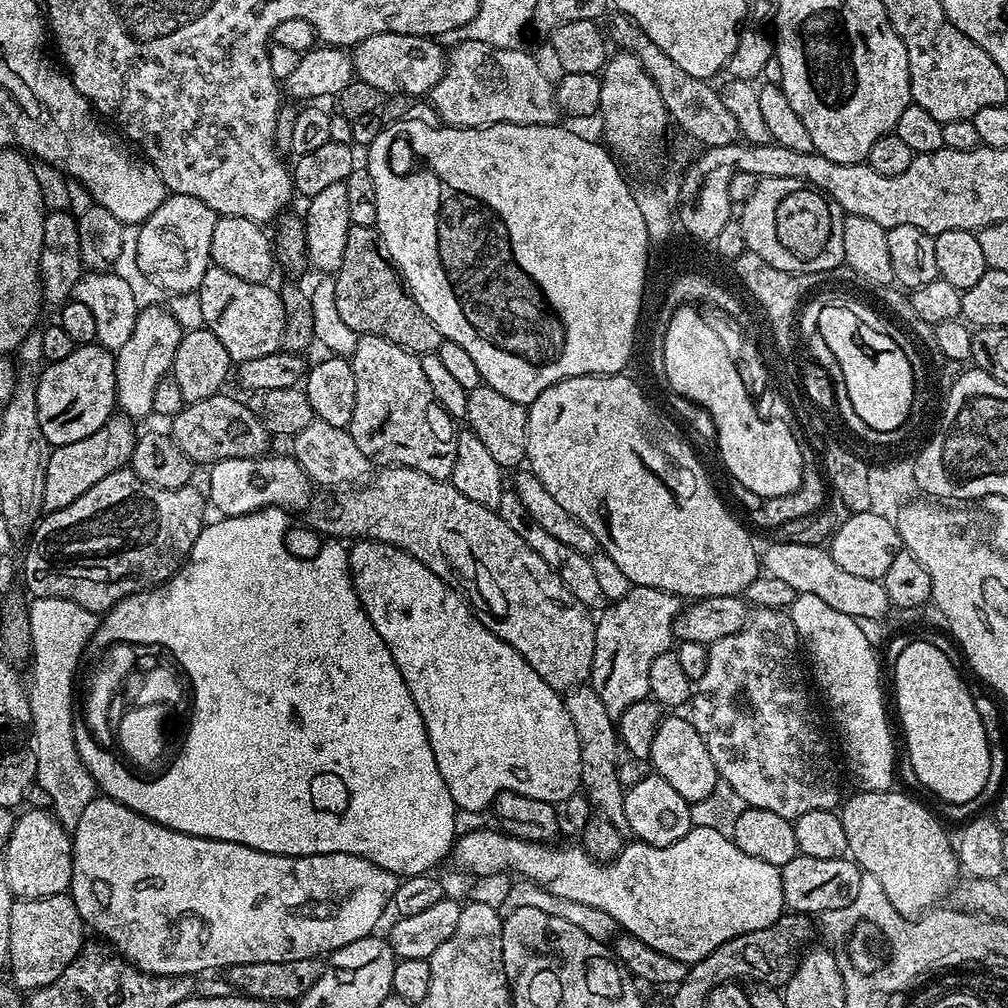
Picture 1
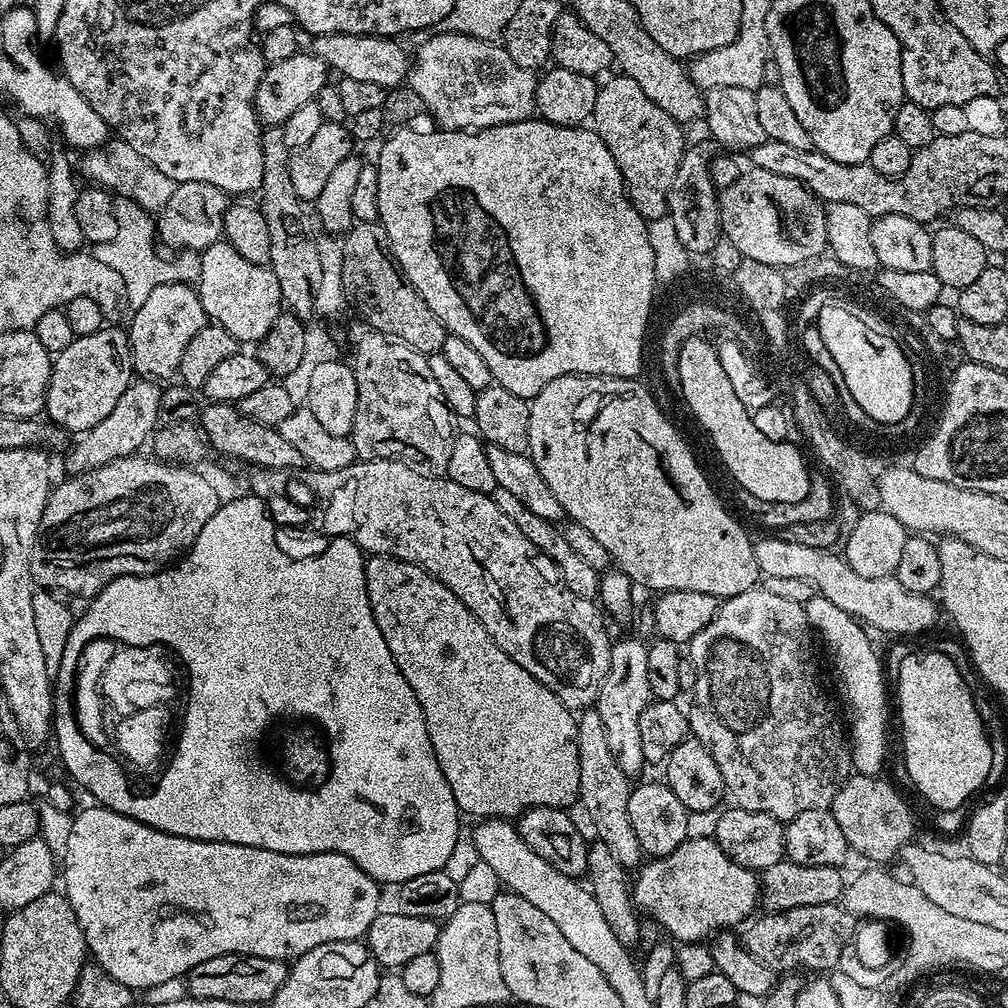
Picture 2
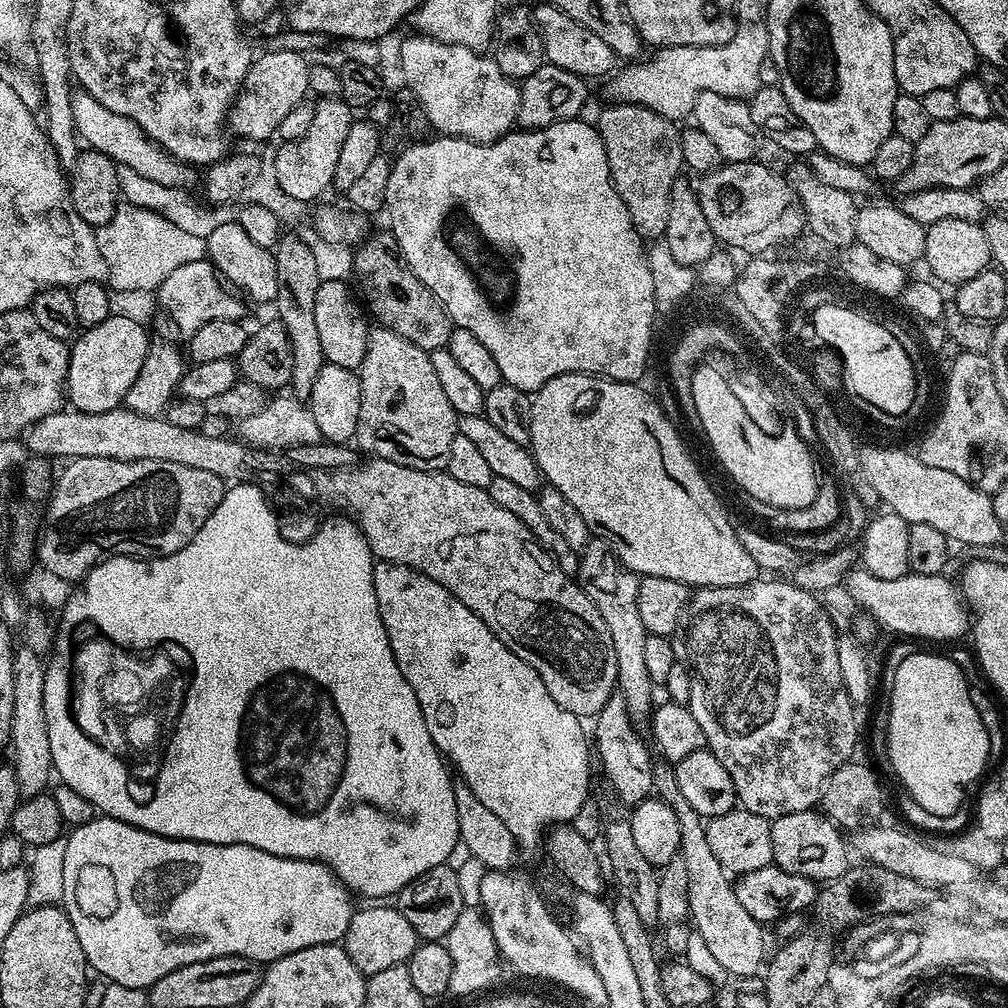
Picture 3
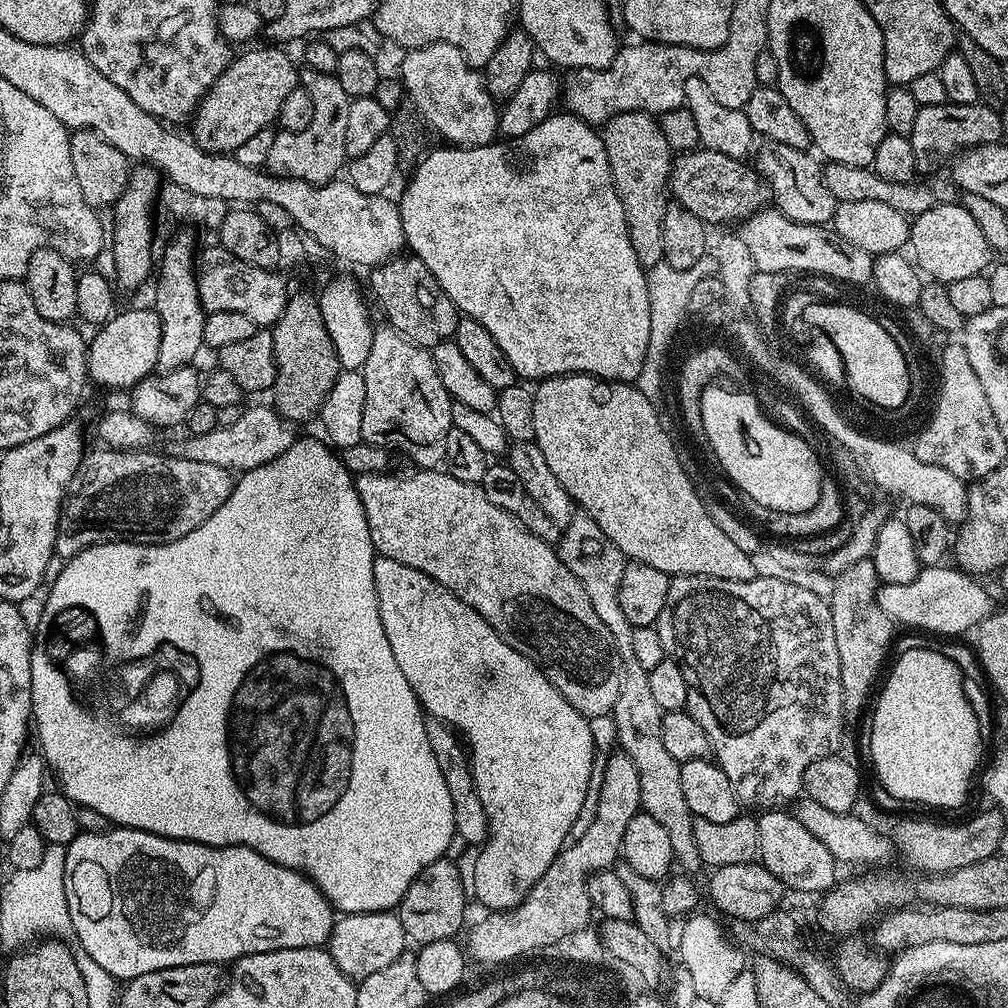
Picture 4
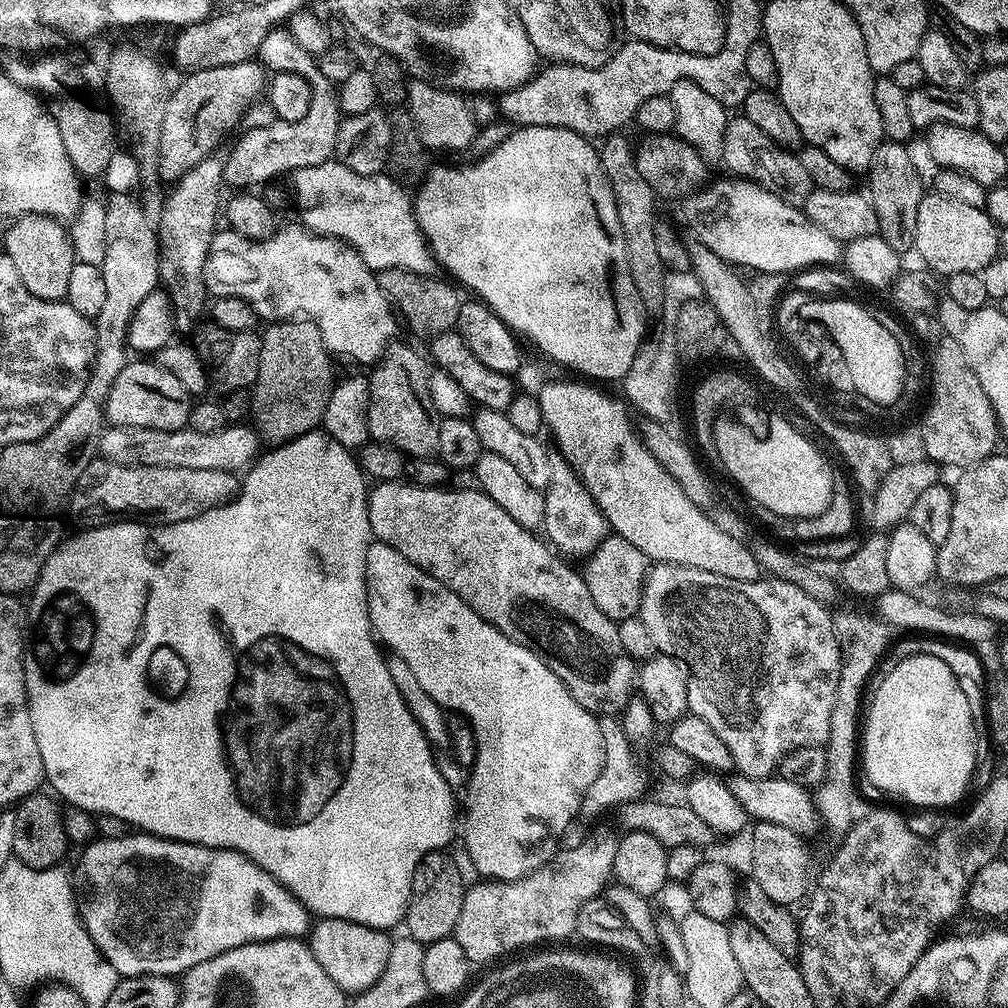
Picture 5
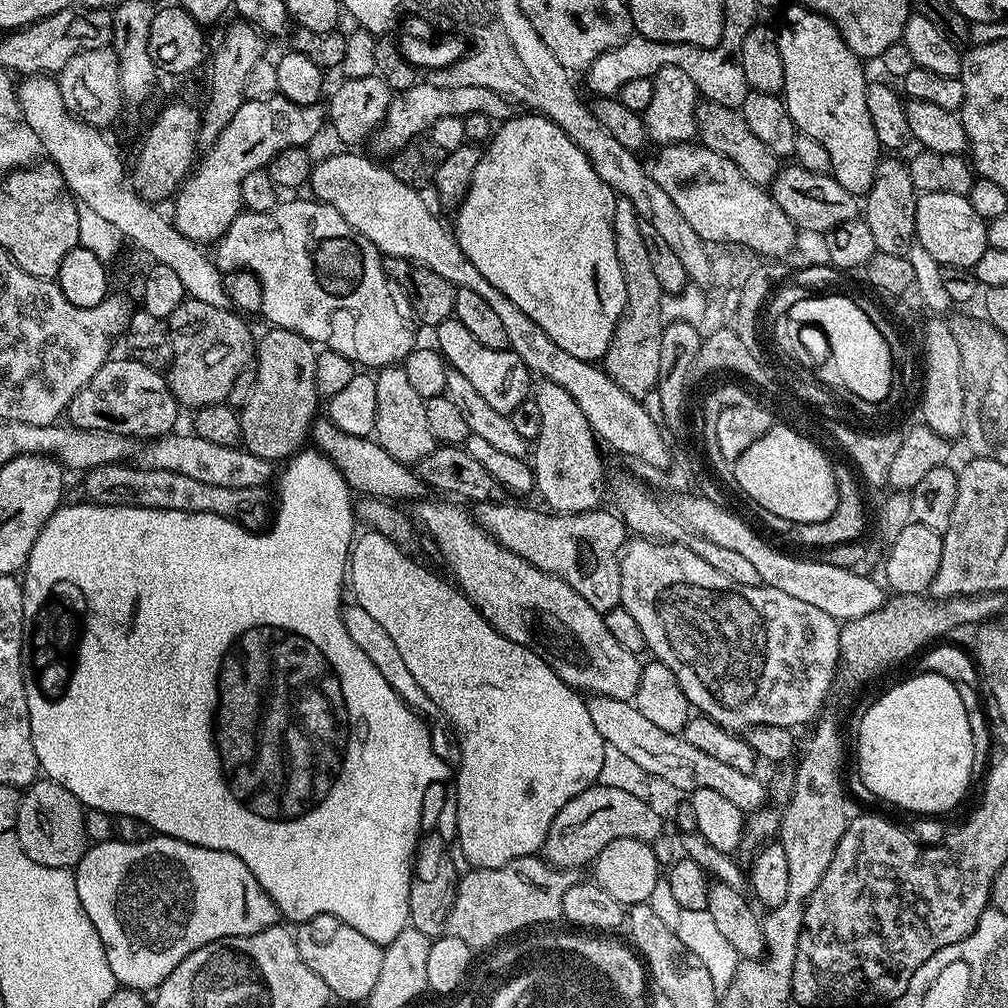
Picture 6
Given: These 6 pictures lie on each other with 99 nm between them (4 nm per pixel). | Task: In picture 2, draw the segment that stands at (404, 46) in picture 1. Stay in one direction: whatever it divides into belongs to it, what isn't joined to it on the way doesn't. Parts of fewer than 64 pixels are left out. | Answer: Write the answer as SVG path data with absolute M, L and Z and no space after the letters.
M330 34L312 36L310 51L322 58L337 77L354 78L358 82L374 82L385 90L403 85L409 79L410 52L400 45L399 39L390 36L359 36L358 34Z

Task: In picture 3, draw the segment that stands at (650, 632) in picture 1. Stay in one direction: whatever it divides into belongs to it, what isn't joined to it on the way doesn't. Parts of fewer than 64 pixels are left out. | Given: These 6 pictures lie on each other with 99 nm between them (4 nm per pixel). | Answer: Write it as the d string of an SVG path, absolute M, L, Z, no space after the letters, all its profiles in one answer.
M613 694L606 706L602 706L602 710L594 717L594 724L595 755L596 752L600 755L600 760L604 763L604 776L612 783L613 790L620 795L621 802L628 804L627 806L635 806L649 799L654 792L652 782L655 776L654 763L652 764L652 758L648 754L649 745L646 740L644 745L643 738L636 733L637 725L628 712L626 702L619 694Z

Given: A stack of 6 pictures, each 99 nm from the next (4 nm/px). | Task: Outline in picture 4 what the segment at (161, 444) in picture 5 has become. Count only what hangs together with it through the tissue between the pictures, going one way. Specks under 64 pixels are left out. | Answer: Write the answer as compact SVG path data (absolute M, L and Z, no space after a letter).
M264 404L257 408L248 406L244 408L242 418L238 418L238 422L233 422L230 426L216 427L210 430L210 434L185 435L178 452L188 460L210 462L214 466L222 466L226 470L243 474L281 456L292 445L292 428L293 425L285 420L275 407L268 405L267 408Z

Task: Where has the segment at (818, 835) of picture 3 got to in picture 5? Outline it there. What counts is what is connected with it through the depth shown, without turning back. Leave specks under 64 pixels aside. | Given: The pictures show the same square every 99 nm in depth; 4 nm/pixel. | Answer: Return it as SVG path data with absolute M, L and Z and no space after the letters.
M756 822L751 825L752 832L752 874L750 880L762 886L767 897L778 904L795 906L809 895L814 884L814 871L812 872L812 852L808 849L809 841L805 837L794 834L794 830L786 830L786 826L777 826L775 822Z

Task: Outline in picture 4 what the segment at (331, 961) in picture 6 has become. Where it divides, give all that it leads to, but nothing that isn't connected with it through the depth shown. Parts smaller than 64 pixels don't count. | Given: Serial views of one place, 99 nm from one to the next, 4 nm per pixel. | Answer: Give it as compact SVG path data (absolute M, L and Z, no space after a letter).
M395 911L387 912L349 912L341 915L333 923L332 933L328 936L326 950L334 958L338 970L353 982L378 974L385 966L390 966L406 950L404 927Z

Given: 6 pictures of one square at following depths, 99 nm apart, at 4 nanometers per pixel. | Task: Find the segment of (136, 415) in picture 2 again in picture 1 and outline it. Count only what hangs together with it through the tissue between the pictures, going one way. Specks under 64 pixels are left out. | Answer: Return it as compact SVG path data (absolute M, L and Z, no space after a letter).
M116 414L88 438L67 443L66 446L53 447L46 468L46 481L44 481L44 512L57 512L59 508L70 506L70 502L80 498L96 482L125 467L131 461L138 437L137 431L134 432L133 424L135 423L129 417Z

